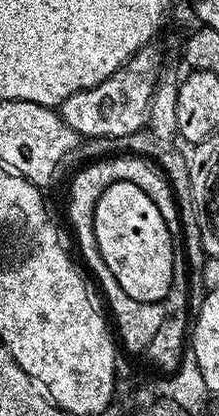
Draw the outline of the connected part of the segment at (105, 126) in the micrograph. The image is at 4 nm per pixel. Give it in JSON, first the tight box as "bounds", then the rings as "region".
{"bounds":[60,45,163,138],"region":[[[157,45],[140,48],[108,80],[99,86],[76,92],[60,105],[64,124],[75,130],[82,138],[128,136],[146,126],[146,113],[163,73],[162,54]]]}

